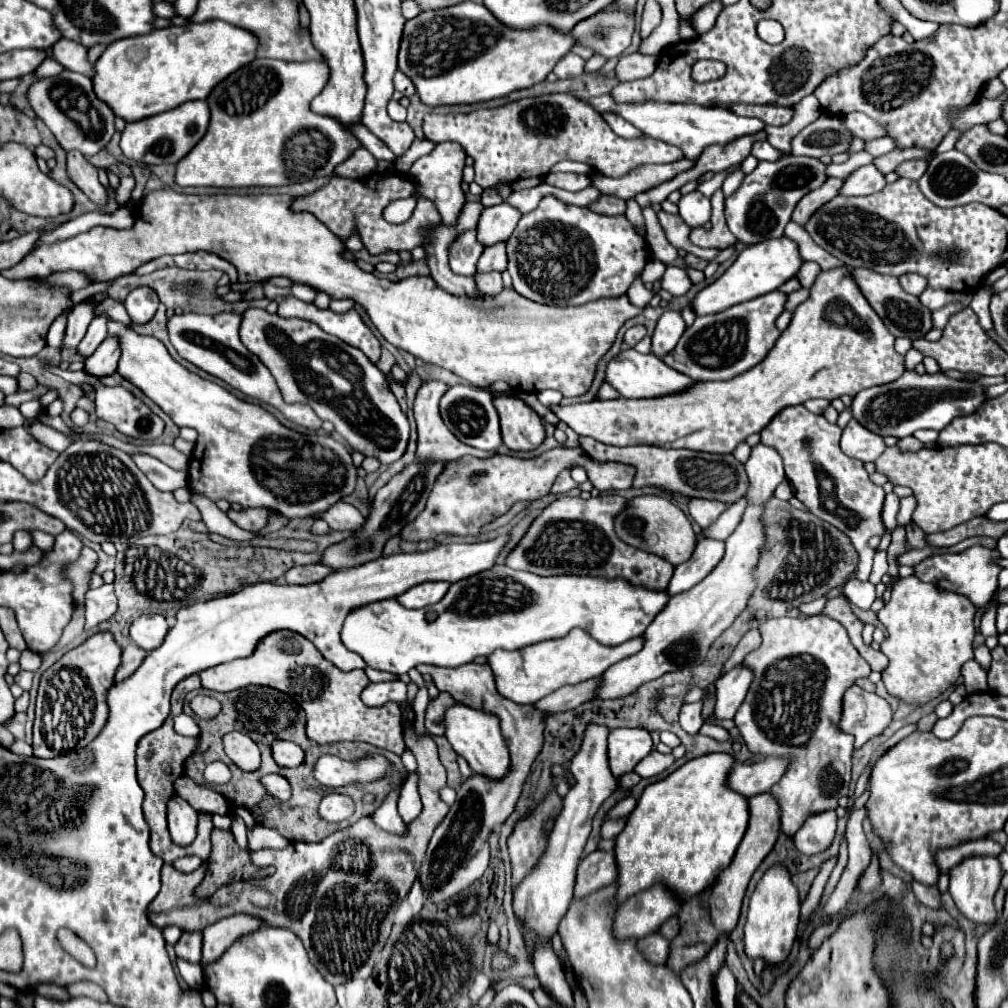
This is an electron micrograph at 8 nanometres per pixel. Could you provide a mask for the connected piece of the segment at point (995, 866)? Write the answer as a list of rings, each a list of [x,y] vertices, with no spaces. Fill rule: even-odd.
[[[971,856],[953,866],[953,870],[949,870],[949,894],[953,896],[959,912],[977,924],[995,922],[997,910],[993,906],[993,896],[1001,884],[1003,874],[1005,872],[997,856]]]

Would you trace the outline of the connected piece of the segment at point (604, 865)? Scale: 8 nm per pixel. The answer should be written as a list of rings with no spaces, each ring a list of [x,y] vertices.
[[[597,850],[581,860],[577,868],[577,884],[574,888],[574,898],[583,898],[603,886],[617,882],[617,862],[613,852]]]

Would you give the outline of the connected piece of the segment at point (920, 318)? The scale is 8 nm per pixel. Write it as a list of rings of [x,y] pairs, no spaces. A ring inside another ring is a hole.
[[[867,268],[851,270],[851,276],[853,276],[855,282],[859,284],[863,296],[867,298],[867,302],[871,304],[871,308],[879,314],[879,318],[883,320],[883,324],[889,328],[889,332],[891,332],[895,338],[905,336],[905,338],[917,340],[917,338],[923,338],[923,336],[933,328],[931,310],[929,310],[927,306],[923,306],[917,296],[907,294],[907,292],[899,286],[899,280],[897,280],[895,276],[883,276],[883,274],[871,272],[871,270],[867,270]]]

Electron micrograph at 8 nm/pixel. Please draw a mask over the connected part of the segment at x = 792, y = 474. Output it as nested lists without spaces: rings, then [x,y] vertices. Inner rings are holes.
[[[805,406],[785,408],[761,432],[761,444],[767,444],[781,454],[785,476],[793,484],[795,498],[801,500],[811,514],[829,524],[835,524],[835,528],[839,528],[841,532],[847,532],[859,552],[859,570],[855,578],[867,582],[873,564],[871,548],[867,542],[873,534],[883,536],[885,532],[881,522],[885,492],[881,486],[875,486],[869,480],[869,474],[865,472],[861,460],[849,458],[841,452],[839,438],[841,428],[837,424],[829,424],[823,416],[809,412]],[[823,478],[827,478],[827,482],[831,484],[829,490],[823,490]]]

